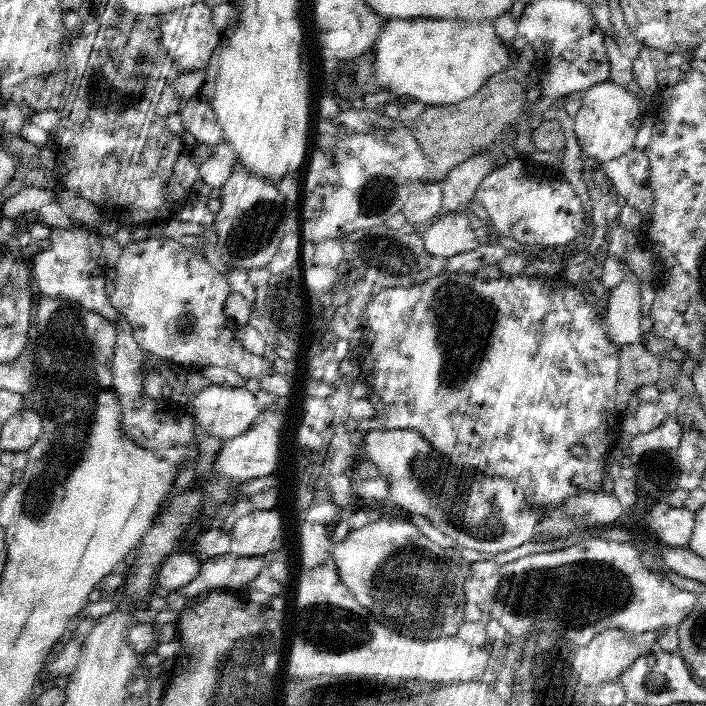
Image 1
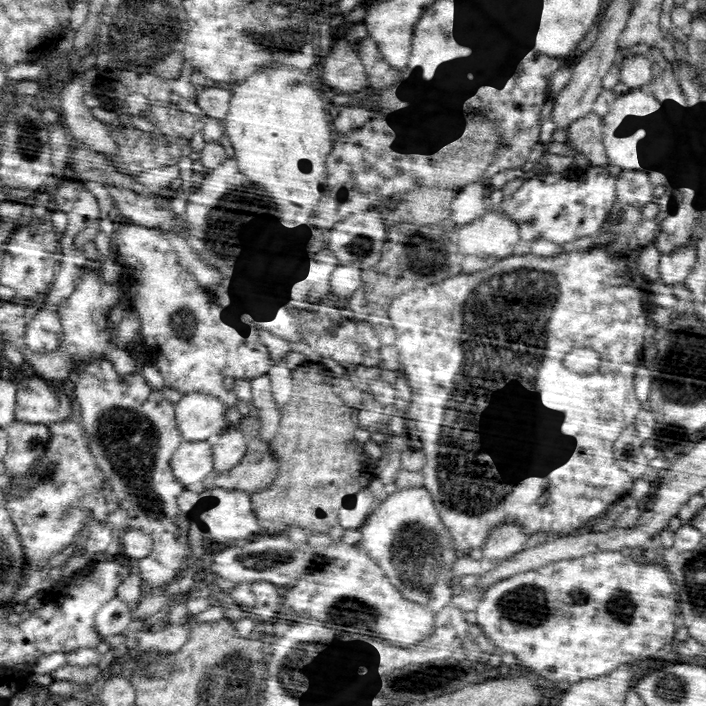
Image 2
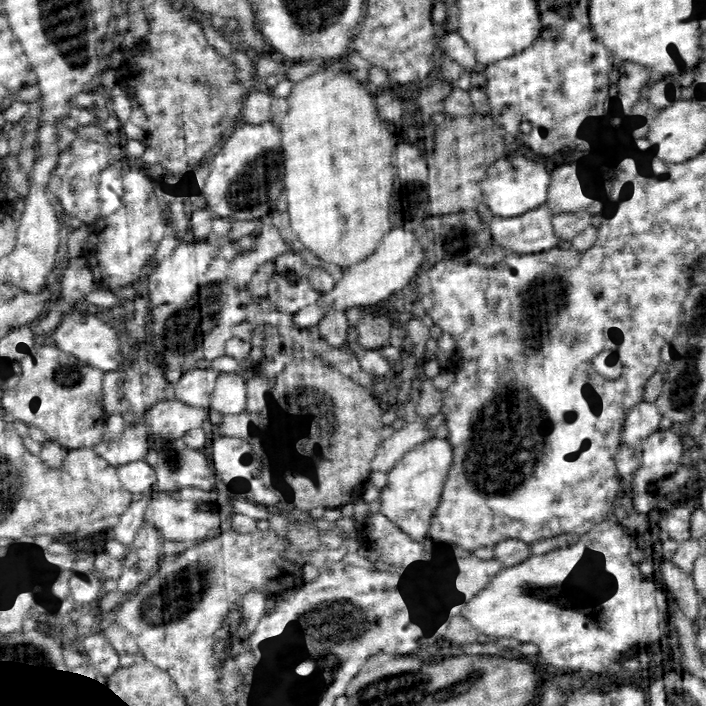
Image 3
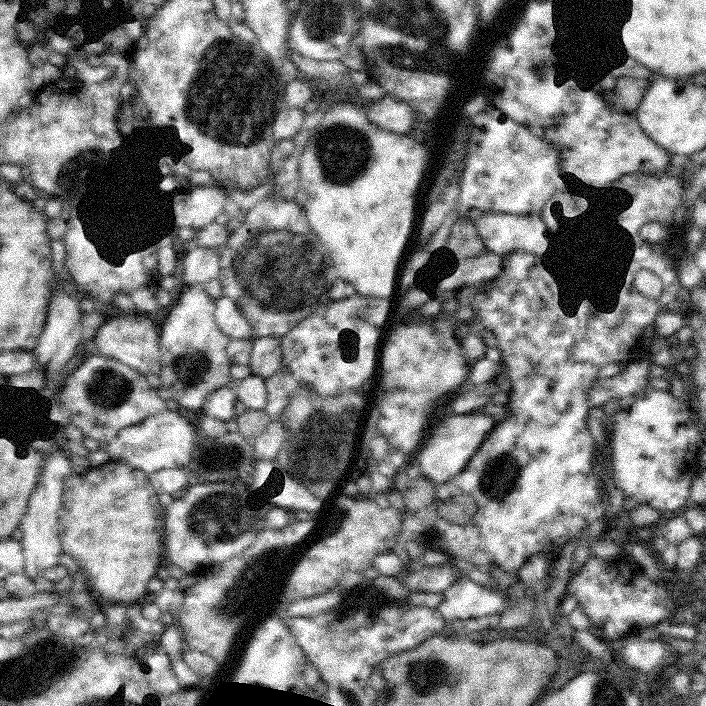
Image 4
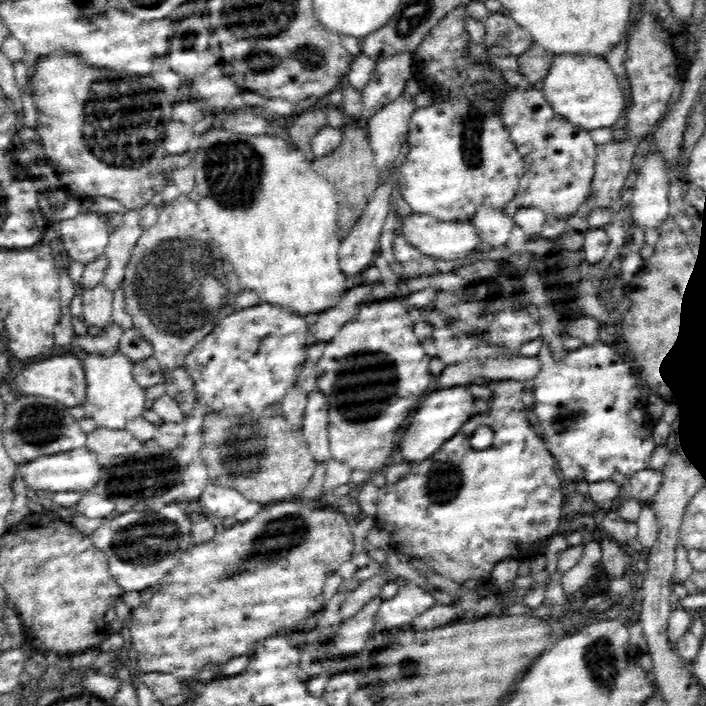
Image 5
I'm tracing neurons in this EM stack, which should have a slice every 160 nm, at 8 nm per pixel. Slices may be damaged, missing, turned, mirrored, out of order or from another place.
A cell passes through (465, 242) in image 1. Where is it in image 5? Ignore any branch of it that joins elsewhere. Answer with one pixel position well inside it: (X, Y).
(446, 241)

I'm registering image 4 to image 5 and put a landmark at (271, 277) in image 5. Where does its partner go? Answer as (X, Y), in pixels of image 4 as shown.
(368, 274)

